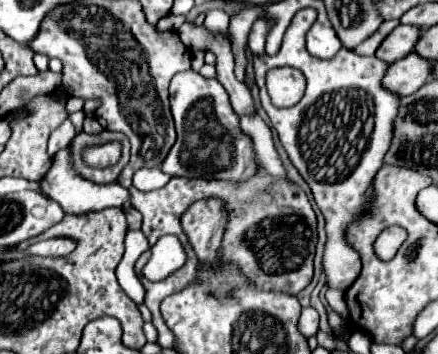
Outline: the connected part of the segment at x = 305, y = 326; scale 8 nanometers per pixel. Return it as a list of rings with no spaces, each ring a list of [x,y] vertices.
[[[303,308],[303,312],[301,312],[301,316],[299,316],[299,332],[305,336],[305,338],[309,338],[309,336],[313,336],[313,334],[317,334],[317,330],[319,330],[319,314],[317,314],[317,310],[315,308]]]

